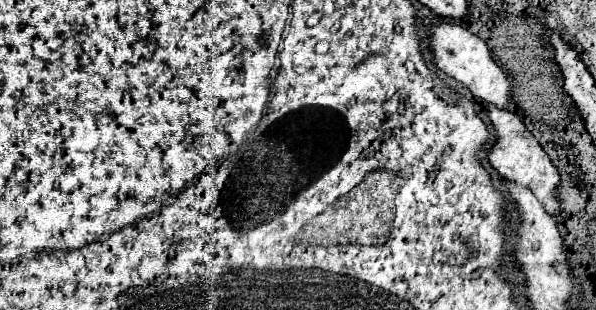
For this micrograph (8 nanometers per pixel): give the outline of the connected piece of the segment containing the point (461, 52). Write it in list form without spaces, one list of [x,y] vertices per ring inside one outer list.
[[[440,23],[440,25],[432,27],[430,39],[432,39],[430,47],[434,51],[434,61],[444,73],[448,73],[454,79],[458,79],[460,83],[464,83],[472,91],[472,95],[476,95],[478,99],[482,99],[490,105],[496,105],[496,107],[508,105],[506,91],[510,91],[510,79],[496,65],[488,45],[480,37],[472,35],[464,27],[456,27],[456,23]]]

